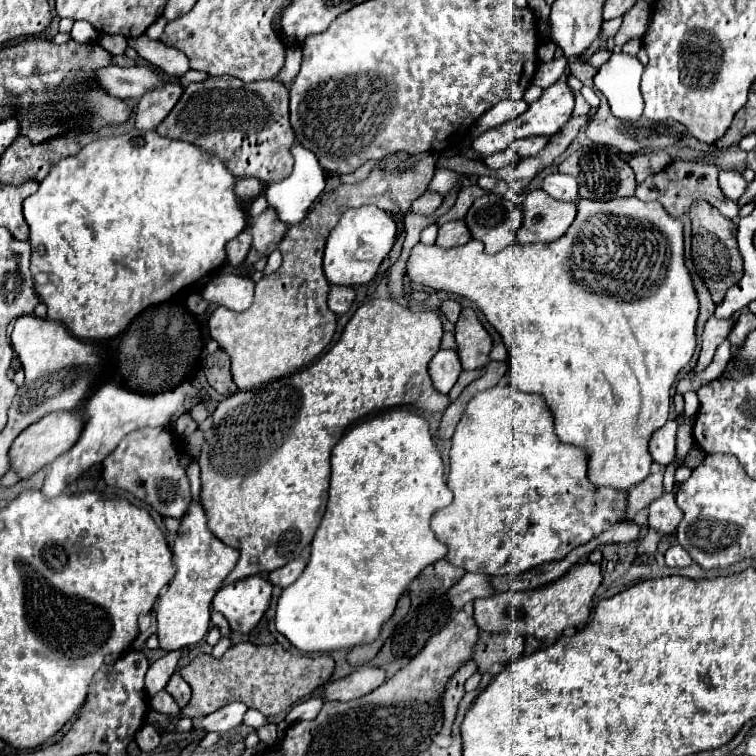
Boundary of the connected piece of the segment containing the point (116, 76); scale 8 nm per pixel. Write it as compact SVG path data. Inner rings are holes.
M101 67L95 71L95 83L117 99L139 99L147 89L163 83L163 77L149 67Z

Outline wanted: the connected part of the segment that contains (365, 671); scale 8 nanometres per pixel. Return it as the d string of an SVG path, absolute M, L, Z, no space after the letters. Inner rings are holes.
M357 667L351 675L329 683L325 687L323 699L333 699L333 701L351 701L357 697L363 697L383 685L387 681L385 671L377 667Z

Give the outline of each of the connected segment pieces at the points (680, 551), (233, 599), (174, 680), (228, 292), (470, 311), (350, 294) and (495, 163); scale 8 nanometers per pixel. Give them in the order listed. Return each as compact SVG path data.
M673 545L665 553L665 563L667 563L667 567L689 567L693 563L693 559L681 545Z
M251 575L221 587L213 599L213 609L225 615L231 631L249 633L269 609L271 591L273 585L265 577Z
M177 671L171 675L171 679L169 679L165 689L175 697L179 707L185 707L185 703L189 701L189 685L187 685L187 681Z
M229 273L229 275L213 277L205 285L201 295L209 303L223 305L231 311L245 311L253 301L253 289L255 289L253 279Z
M465 307L459 315L455 329L457 353L463 369L481 369L489 361L489 351L493 341L485 327L481 325L473 307Z
M333 285L331 293L329 293L329 309L337 315L347 313L351 307L351 301L355 297L355 289L353 287L343 287L343 285Z
M507 147L507 149L503 149L503 151L497 151L497 153L493 153L493 155L489 155L487 159L485 159L485 165L489 167L489 169L503 169L503 167L509 167L509 165L515 165L519 161L519 157L517 157L517 153L515 151L511 151L511 147Z

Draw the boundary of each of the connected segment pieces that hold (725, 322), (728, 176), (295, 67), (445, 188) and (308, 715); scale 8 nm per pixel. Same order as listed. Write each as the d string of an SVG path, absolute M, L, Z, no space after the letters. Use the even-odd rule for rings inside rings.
M711 315L711 317L707 319L705 329L703 329L701 353L699 353L699 361L697 361L695 371L703 371L703 369L711 363L717 347L727 339L727 335L733 331L733 327L735 327L735 319L733 319L733 317L719 319L719 317Z
M721 171L719 173L719 187L727 199L737 201L747 187L747 181L741 177L739 171Z
M287 47L287 63L285 67L281 69L281 73L277 75L277 81L281 83L291 83L291 79L297 75L299 71L299 65L301 65L301 49L297 47Z
M437 169L427 189L435 189L435 193L439 193L441 197L447 197L459 181L461 181L459 173L451 171L451 169Z
M319 697L301 701L299 705L295 705L295 707L289 711L287 721L293 723L293 721L309 721L309 719L315 719L315 717L317 717L317 711L321 709L321 705L323 705L323 699L319 699Z

